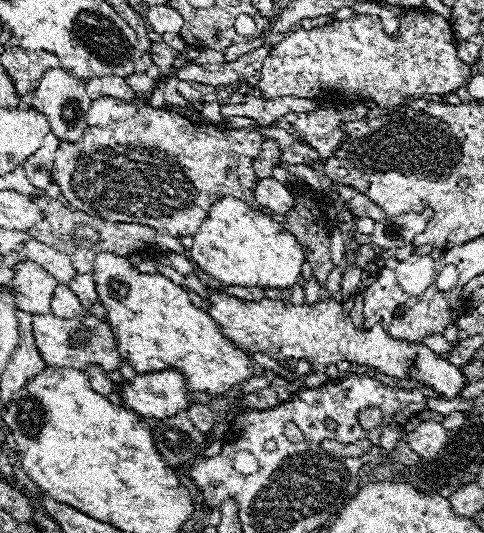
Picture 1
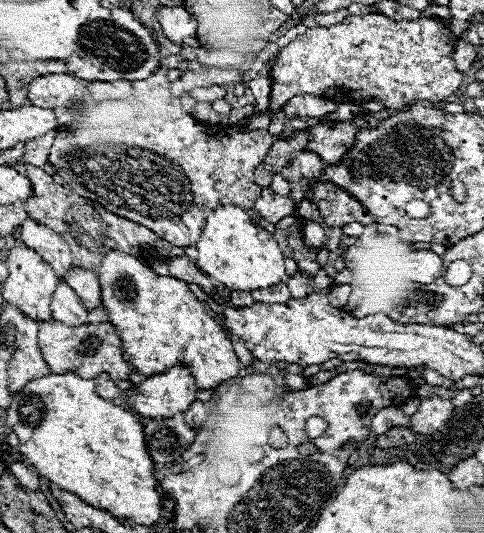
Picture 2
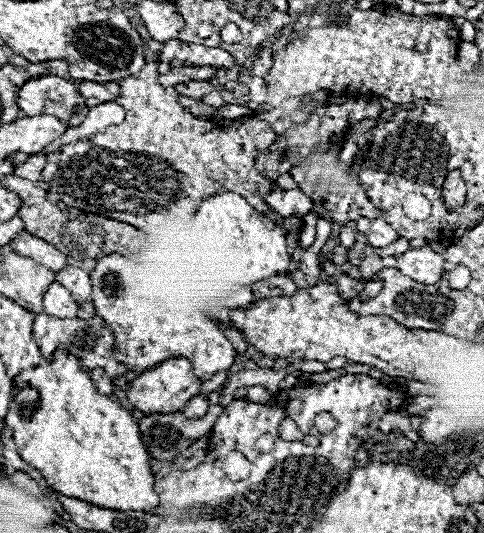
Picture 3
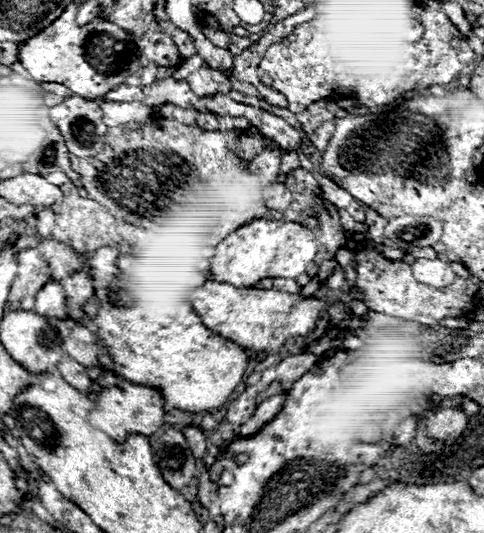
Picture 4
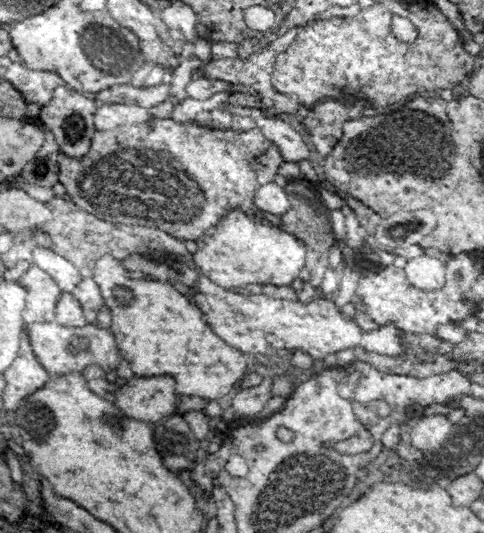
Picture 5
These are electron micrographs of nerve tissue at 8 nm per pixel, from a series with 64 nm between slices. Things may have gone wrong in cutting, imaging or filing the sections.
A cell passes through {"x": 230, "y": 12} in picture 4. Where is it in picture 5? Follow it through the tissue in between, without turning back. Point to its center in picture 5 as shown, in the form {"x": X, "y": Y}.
{"x": 225, "y": 15}

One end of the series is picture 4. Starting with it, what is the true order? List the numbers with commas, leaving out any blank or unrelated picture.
4, 5, 1, 2, 3

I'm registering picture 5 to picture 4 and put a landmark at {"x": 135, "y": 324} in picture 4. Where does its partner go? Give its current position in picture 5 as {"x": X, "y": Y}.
{"x": 144, "y": 322}

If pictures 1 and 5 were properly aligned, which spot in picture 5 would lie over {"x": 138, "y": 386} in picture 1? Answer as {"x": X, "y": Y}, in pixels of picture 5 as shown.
{"x": 137, "y": 388}

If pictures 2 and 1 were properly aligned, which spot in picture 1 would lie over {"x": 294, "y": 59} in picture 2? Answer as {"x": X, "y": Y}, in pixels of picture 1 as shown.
{"x": 279, "y": 63}

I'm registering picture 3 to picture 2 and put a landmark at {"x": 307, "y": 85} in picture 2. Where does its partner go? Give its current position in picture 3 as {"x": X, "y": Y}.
{"x": 308, "y": 83}

